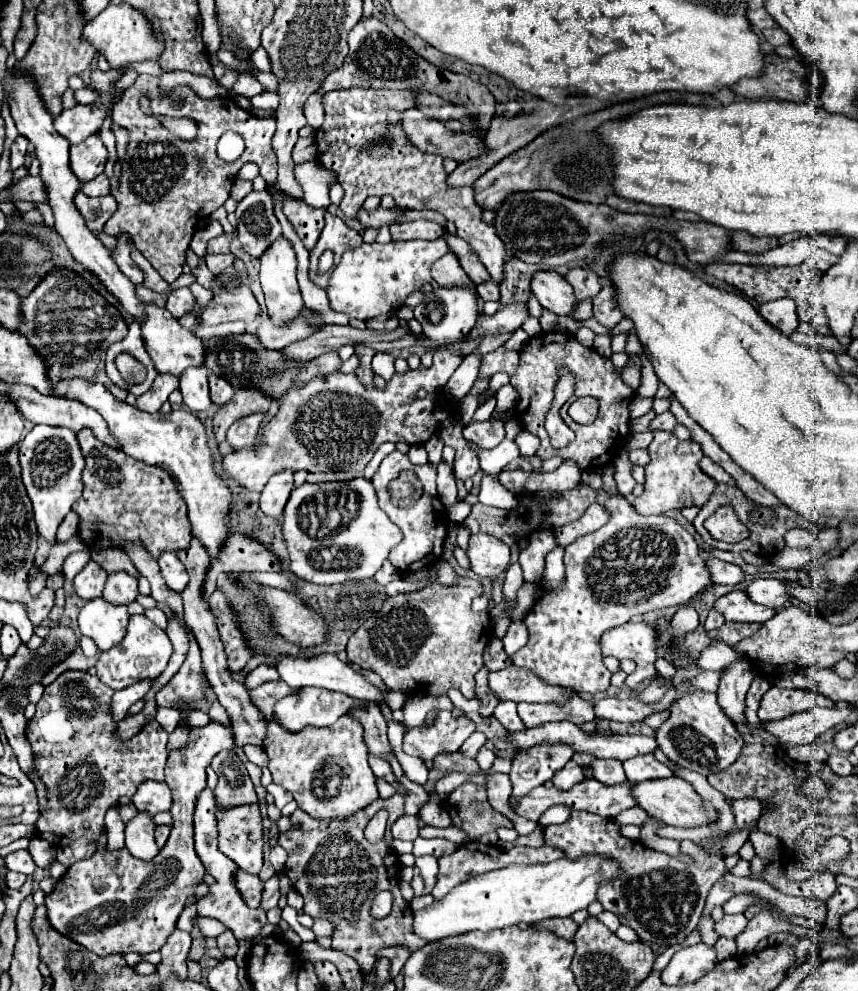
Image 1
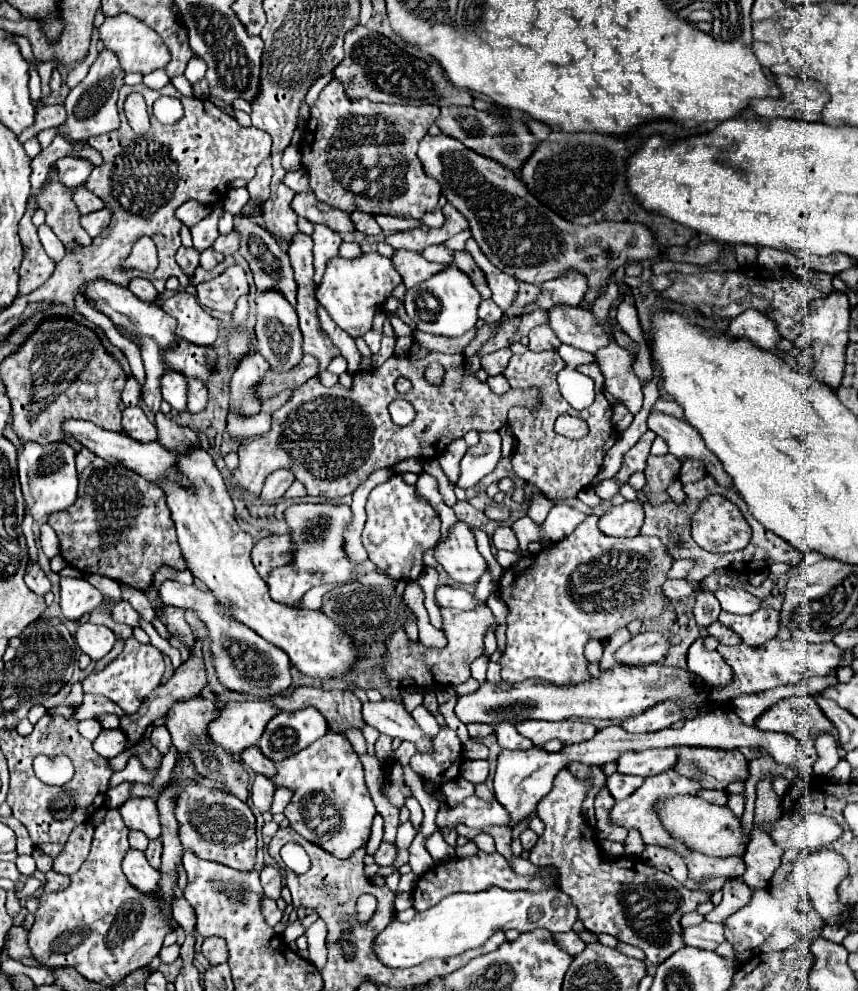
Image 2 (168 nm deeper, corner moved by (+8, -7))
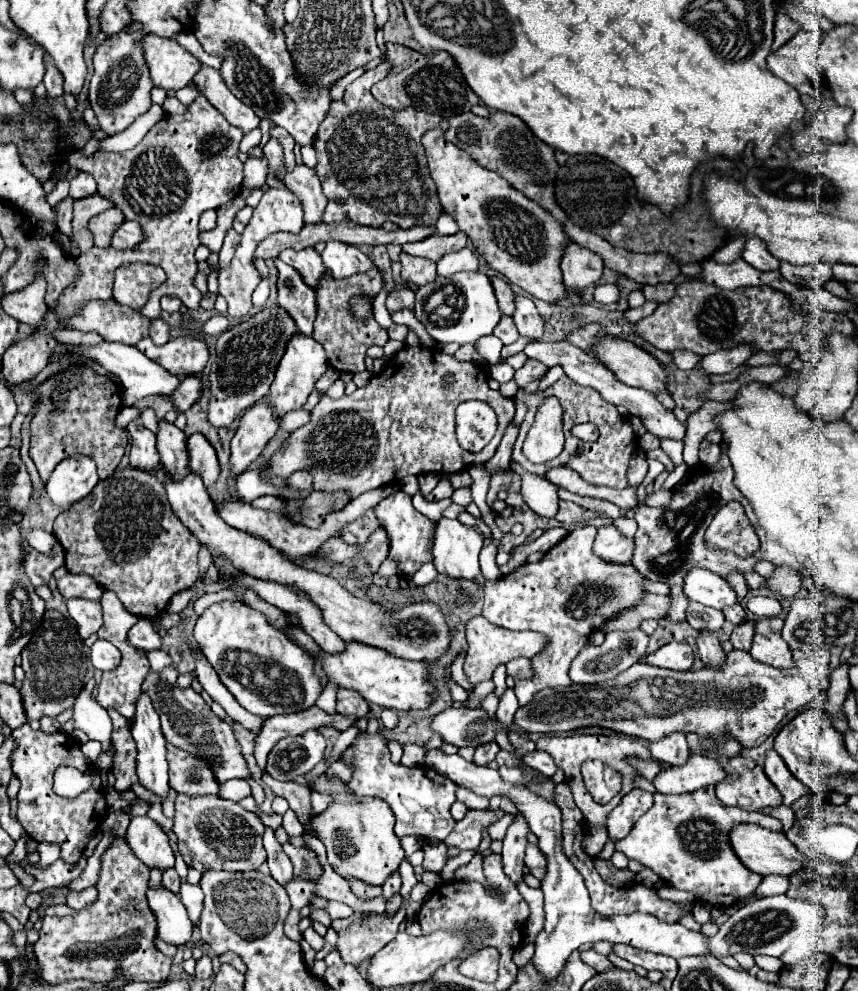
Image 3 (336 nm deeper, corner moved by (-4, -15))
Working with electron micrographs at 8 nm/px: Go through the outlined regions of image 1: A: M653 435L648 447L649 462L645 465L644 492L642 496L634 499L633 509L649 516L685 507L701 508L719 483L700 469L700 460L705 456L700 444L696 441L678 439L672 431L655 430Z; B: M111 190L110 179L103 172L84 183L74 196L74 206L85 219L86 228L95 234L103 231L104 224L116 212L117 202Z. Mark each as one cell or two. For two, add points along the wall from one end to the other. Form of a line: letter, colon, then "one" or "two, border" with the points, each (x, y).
A: one
B: two, border (81, 187), (81, 190), (89, 195), (110, 194)

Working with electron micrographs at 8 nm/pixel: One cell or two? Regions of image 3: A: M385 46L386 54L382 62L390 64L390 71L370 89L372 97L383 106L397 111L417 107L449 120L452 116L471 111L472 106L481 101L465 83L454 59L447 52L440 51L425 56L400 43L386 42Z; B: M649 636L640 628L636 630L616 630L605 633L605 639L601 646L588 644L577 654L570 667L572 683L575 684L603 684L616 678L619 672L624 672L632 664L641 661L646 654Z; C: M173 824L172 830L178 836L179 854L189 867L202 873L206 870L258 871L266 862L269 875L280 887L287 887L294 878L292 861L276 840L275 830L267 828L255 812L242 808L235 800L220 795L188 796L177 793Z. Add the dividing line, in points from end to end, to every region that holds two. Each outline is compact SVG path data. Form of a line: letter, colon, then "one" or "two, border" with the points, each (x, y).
A: one
B: one
C: two, border (266, 827), (262, 836), (266, 861)

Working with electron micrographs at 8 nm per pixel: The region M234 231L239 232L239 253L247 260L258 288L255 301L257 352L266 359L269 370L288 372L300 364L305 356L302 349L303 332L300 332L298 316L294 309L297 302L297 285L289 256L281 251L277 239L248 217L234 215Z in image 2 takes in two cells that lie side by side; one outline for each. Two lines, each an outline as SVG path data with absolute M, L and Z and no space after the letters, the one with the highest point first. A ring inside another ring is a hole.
M234 215L234 231L239 232L241 240L239 253L250 266L258 292L268 292L269 289L275 289L284 295L284 299L294 307L297 302L295 274L289 256L281 251L280 245L277 243L278 240L273 238L263 227L242 215Z
M269 289L268 292L261 292L256 296L256 326L257 352L266 359L269 370L273 372L288 372L300 364L305 356L302 349L302 333L296 310L290 305L284 295L275 289Z

